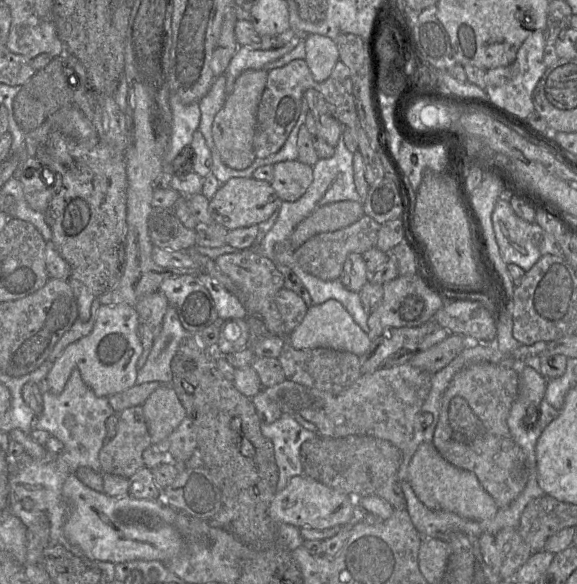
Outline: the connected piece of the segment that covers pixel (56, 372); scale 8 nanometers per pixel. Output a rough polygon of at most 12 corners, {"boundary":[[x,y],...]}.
{"boundary":[[101,305],[91,333],[54,361],[41,393],[75,368],[98,397],[136,385],[133,306]]}

